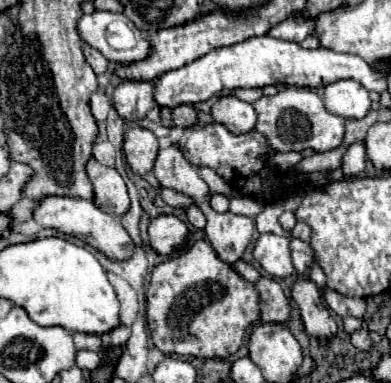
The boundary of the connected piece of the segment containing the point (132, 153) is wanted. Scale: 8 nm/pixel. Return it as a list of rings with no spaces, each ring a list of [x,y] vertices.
[[[130,127],[124,133],[124,153],[132,171],[136,175],[146,175],[156,161],[158,139],[150,129]]]

